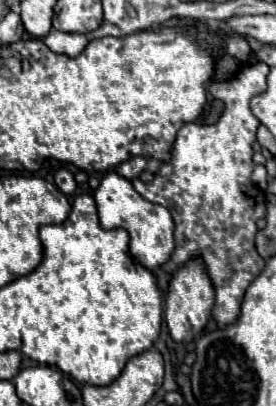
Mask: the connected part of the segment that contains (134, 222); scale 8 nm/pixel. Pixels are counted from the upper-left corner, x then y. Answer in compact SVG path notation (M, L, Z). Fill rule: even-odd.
M111 171L107 173L99 187L93 193L93 199L97 203L97 211L99 211L99 225L103 229L115 229L121 227L131 235L131 255L147 269L157 269L159 265L163 265L173 249L175 249L175 241L173 241L173 217L171 213L163 207L163 205L153 205L151 201L145 201L131 185L131 181L127 181L125 177L121 177L119 173Z

